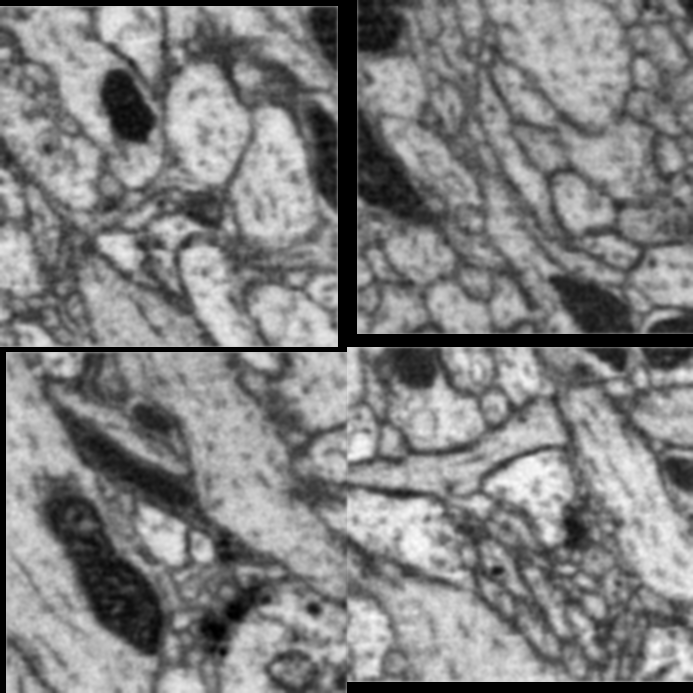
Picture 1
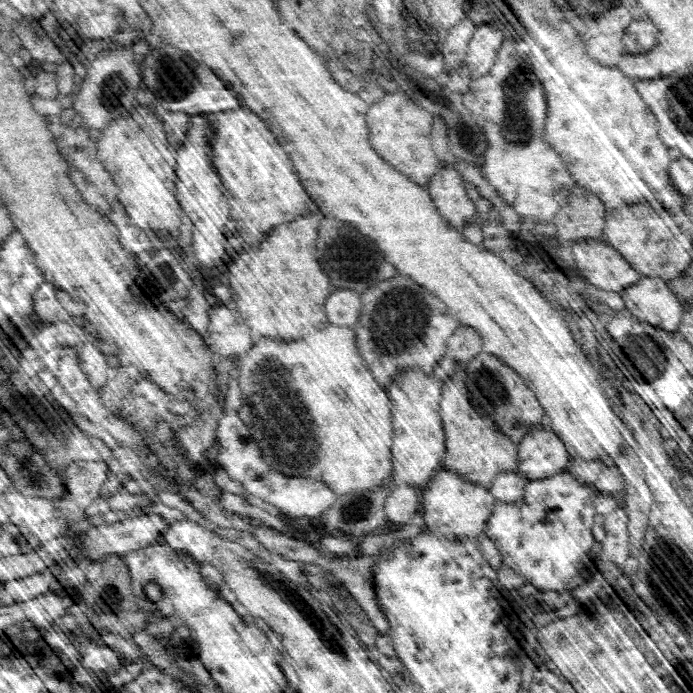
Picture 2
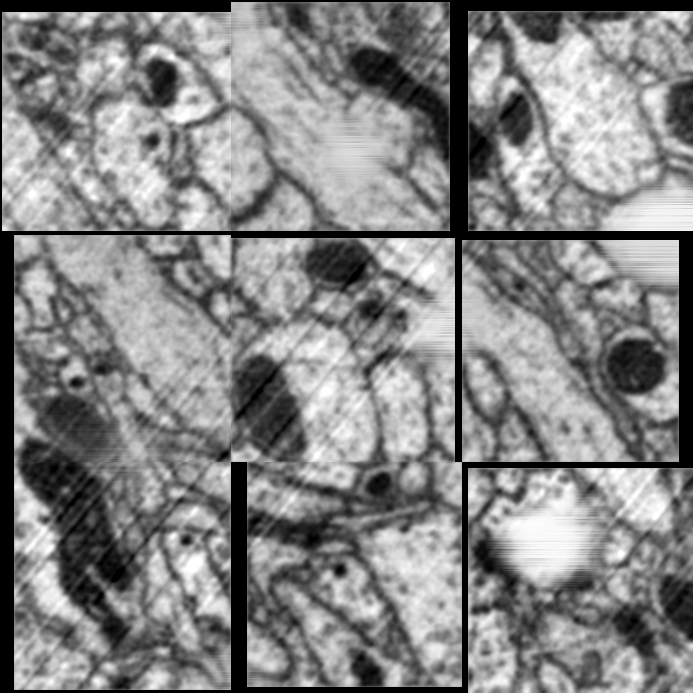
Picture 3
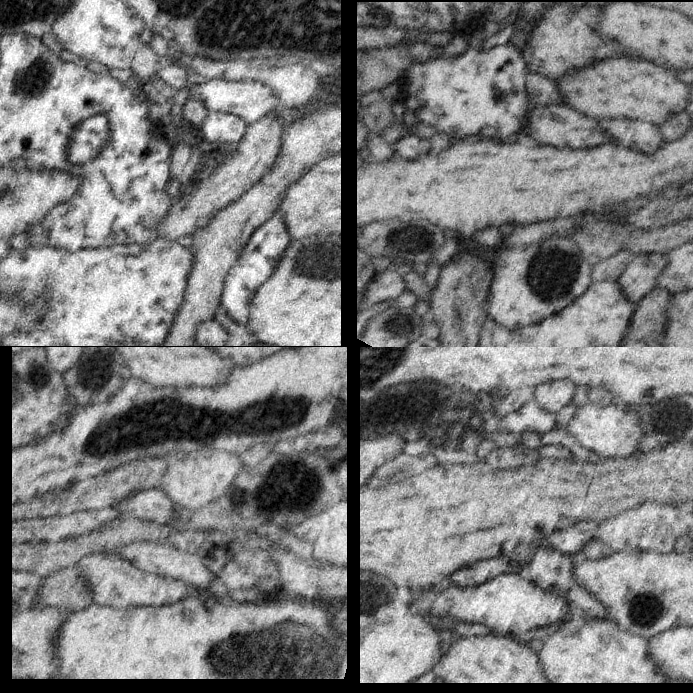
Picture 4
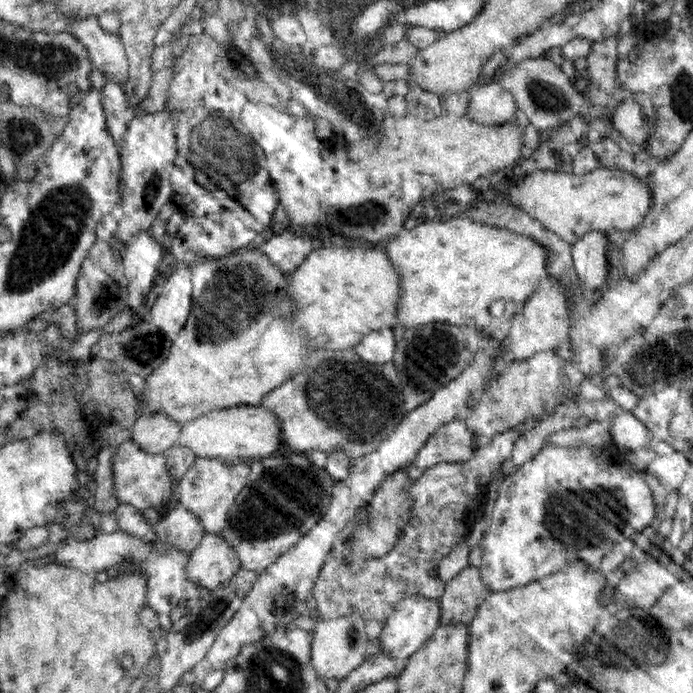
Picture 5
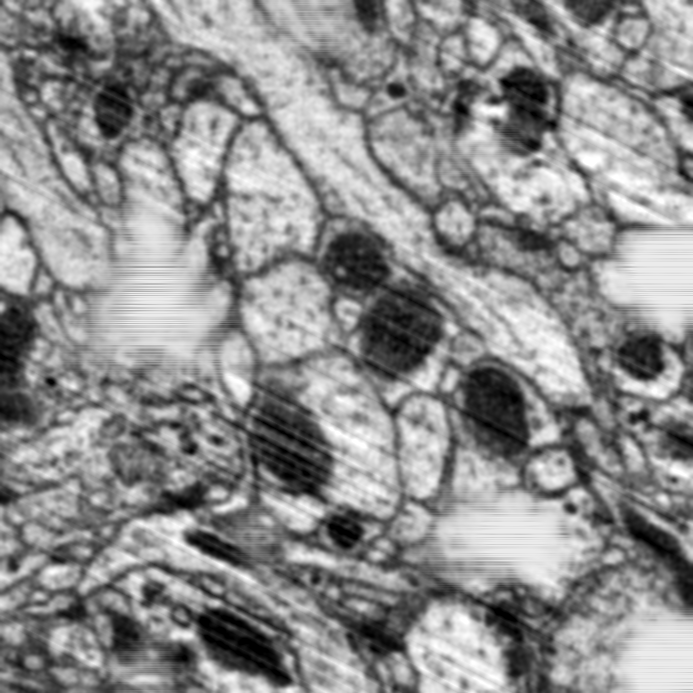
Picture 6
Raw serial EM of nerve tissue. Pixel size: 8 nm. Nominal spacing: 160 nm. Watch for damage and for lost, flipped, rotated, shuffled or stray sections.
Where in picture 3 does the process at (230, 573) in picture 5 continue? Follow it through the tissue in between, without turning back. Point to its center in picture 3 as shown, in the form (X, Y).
(516, 449)

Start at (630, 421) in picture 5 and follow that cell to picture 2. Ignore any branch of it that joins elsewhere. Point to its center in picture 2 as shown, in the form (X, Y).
(456, 42)

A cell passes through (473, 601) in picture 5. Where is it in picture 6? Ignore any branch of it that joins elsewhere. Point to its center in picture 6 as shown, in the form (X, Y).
(591, 231)

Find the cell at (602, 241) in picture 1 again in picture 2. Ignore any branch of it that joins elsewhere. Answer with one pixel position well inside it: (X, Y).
(650, 301)

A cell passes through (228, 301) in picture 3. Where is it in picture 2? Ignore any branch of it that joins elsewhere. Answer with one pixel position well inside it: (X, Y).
(230, 333)

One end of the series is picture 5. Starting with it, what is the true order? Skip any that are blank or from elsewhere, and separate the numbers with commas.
5, 6, 2, 3, 4, 1

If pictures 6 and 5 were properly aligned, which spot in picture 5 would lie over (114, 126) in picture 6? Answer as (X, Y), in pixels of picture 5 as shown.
(556, 104)

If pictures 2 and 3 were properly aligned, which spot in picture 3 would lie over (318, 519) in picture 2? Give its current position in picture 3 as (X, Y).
(334, 512)

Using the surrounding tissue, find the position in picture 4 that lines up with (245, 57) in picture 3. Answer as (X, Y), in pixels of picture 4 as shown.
(312, 385)

